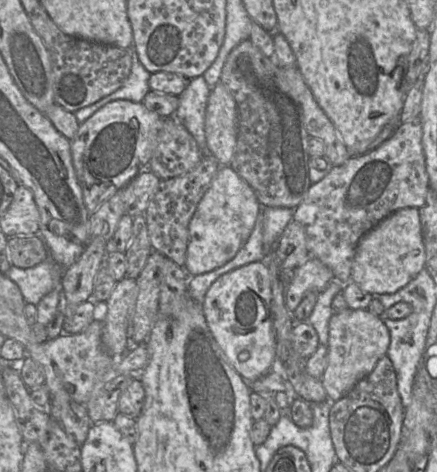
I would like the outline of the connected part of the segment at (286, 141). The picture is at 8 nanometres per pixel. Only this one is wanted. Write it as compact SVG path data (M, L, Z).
M250 39L239 43L228 55L220 82L234 98L238 108L238 133L229 166L253 189L262 207L295 209L307 195L309 178L308 143L310 136L304 124L302 107L273 57L265 56Z

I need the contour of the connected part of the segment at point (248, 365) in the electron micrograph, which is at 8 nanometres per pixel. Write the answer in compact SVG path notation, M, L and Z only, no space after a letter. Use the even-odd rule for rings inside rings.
M256 261L235 268L218 277L208 288L201 303L207 326L215 341L224 352L229 364L248 383L254 382L273 365L277 365L270 301L271 279L267 265L265 261ZM242 351L249 353L248 359L243 362L238 359L238 355Z

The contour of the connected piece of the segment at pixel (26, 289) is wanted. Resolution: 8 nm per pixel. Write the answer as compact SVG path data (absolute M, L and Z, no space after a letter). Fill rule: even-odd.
M47 259L31 268L12 265L5 274L17 284L25 302L36 305L54 287L60 285L64 270Z

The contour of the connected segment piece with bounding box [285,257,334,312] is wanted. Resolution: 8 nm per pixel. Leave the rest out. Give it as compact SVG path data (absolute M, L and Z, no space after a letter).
M315 257L308 258L294 270L294 277L285 291L285 305L290 312L296 309L306 292L319 293L334 279L331 270Z

